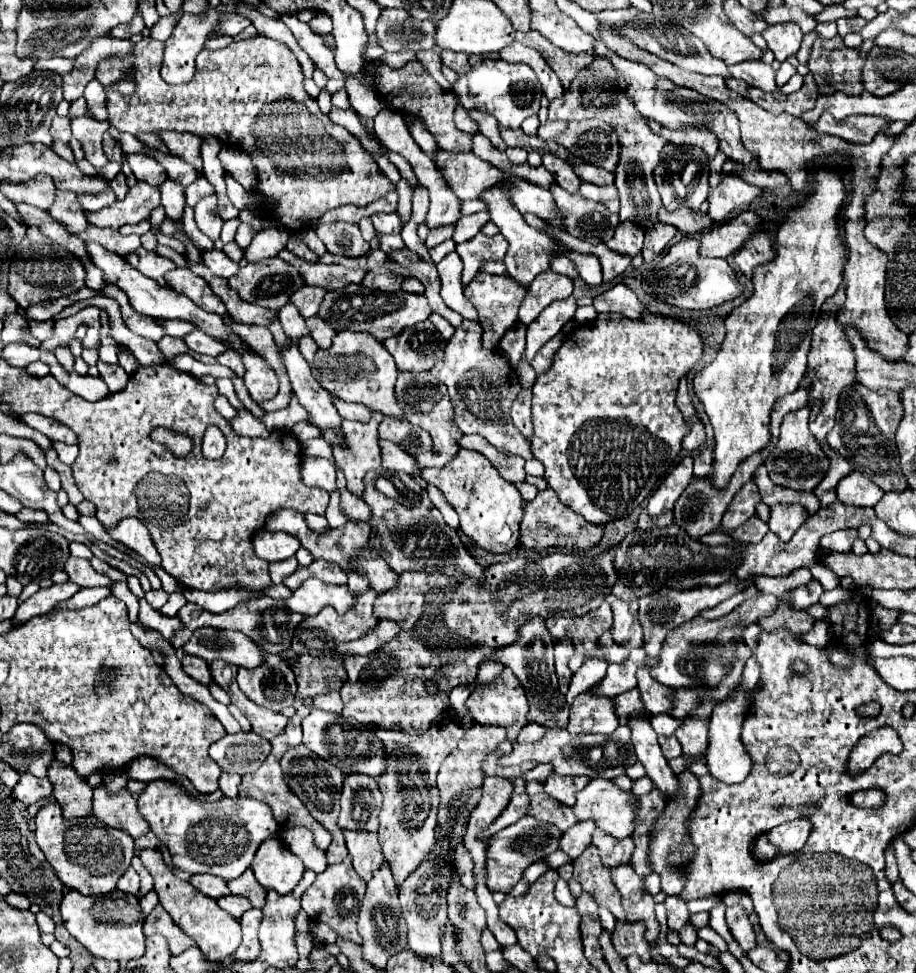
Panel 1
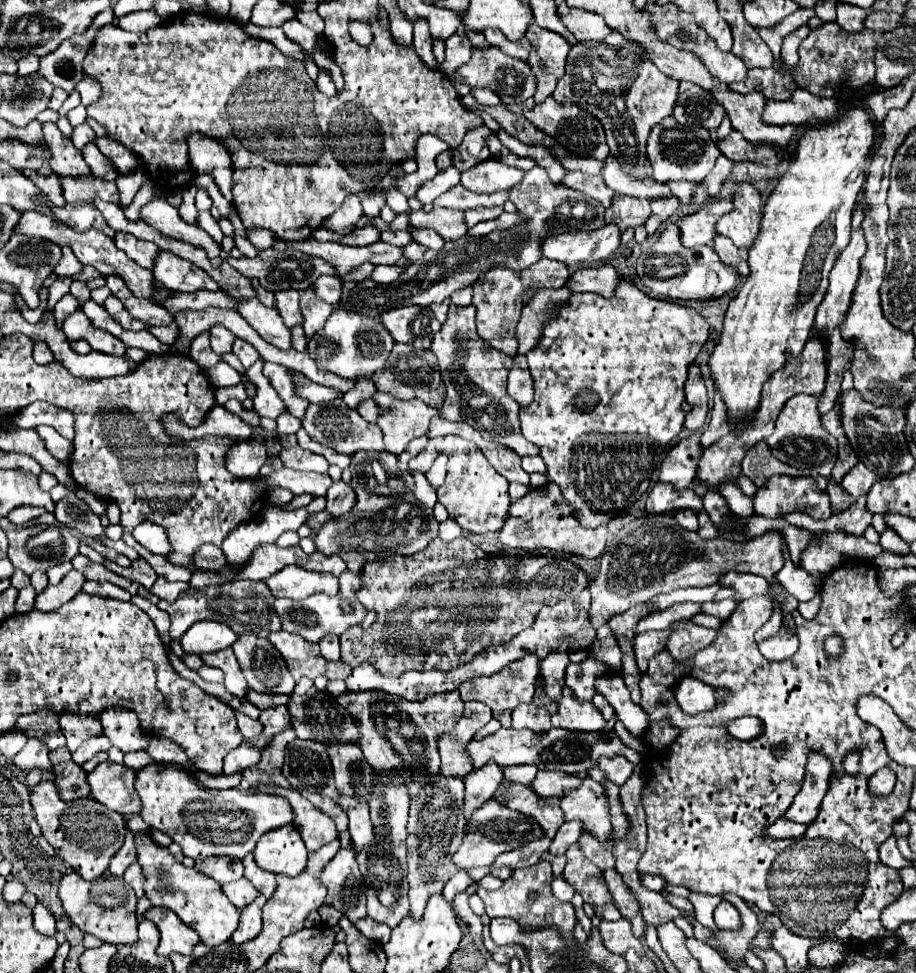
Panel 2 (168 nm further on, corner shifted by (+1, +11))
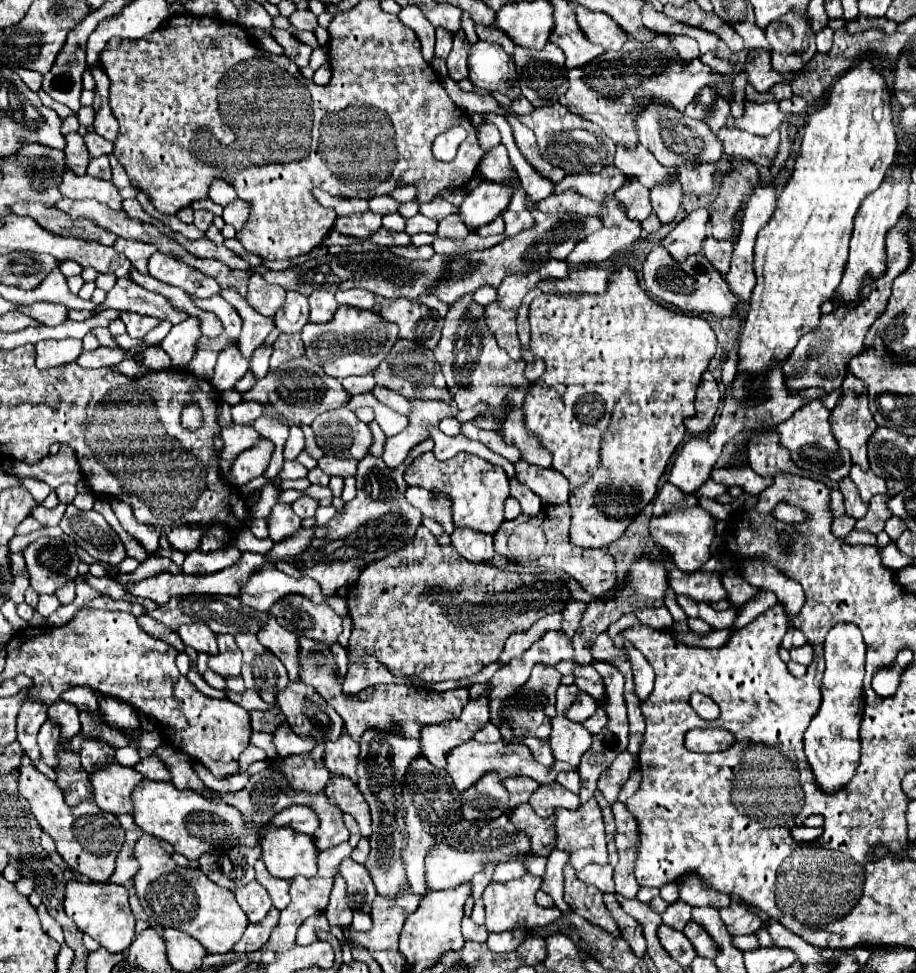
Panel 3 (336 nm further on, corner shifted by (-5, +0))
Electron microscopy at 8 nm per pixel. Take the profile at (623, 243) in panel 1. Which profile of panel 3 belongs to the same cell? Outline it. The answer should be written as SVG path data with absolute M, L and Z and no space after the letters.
M626 176L624 186L616 190L616 198L620 200L620 204L624 204L622 208L626 210L628 218L632 218L632 220L642 222L652 212L650 190L644 184L640 184L634 176Z

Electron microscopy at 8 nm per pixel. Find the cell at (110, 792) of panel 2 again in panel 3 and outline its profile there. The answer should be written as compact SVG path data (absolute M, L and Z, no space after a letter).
M116 758L104 762L102 768L96 768L90 774L90 782L94 786L94 802L98 808L110 814L130 814L132 800L130 794L134 786L142 780L140 772L134 768L118 764Z

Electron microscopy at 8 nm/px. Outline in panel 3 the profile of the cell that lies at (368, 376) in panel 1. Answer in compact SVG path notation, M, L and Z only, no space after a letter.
M340 306L336 316L328 324L306 324L302 328L302 342L306 348L306 358L320 364L328 376L364 376L370 374L380 360L386 358L390 348L398 338L396 324L384 320L378 312L360 310L354 306Z

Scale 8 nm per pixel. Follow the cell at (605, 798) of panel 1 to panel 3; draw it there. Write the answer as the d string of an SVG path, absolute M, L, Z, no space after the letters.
M588 800L578 810L570 812L564 808L556 810L556 848L570 854L570 864L578 872L580 868L588 864L606 864L608 852L606 852L606 836L604 836L604 824L602 824L602 812L596 800Z

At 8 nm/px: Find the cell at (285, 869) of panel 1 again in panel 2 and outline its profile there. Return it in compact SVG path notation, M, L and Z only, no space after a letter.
M282 825L264 833L254 849L258 867L286 877L300 875L306 867L308 851L294 825Z

